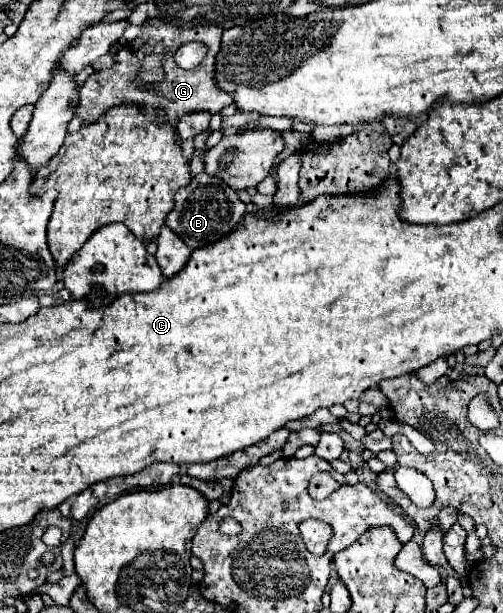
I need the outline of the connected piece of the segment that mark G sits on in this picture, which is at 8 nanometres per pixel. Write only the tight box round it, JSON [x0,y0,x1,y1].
[76,20,232,124]

